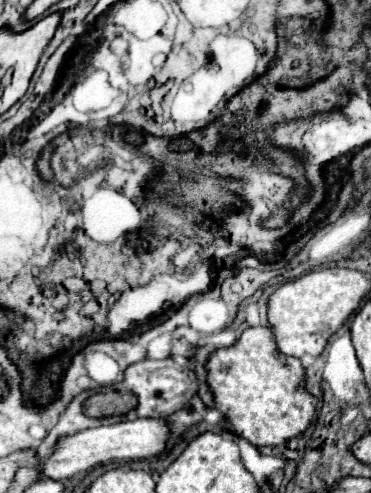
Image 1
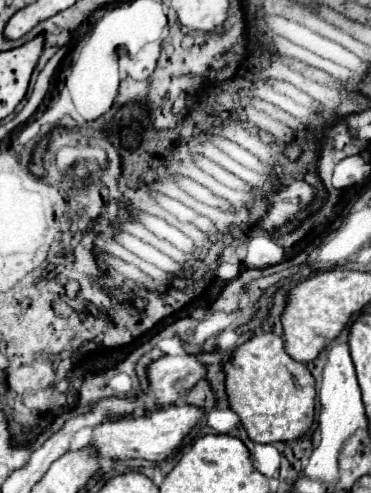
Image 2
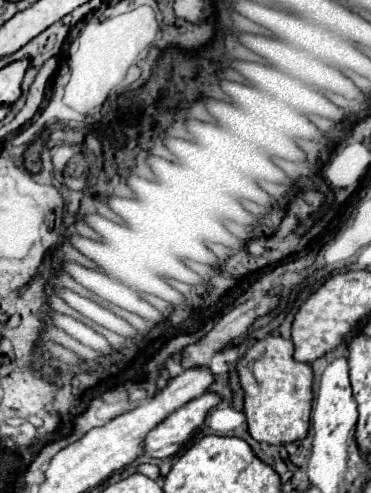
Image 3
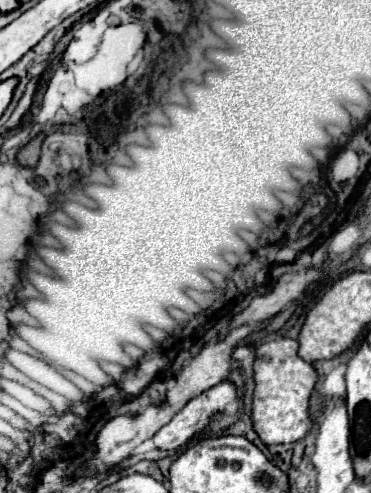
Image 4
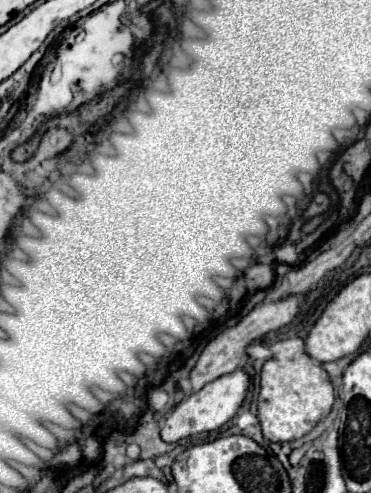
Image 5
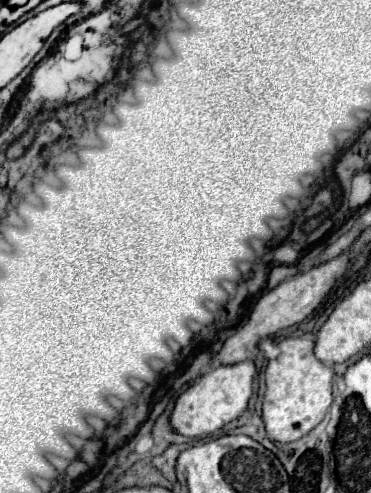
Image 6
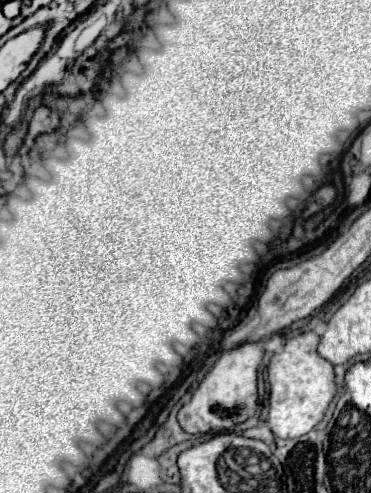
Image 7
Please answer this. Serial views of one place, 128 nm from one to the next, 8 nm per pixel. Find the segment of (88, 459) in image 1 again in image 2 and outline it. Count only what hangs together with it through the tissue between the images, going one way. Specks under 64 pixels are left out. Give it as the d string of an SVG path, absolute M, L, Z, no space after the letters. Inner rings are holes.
M172 404L168 408L162 408L154 412L152 416L128 416L118 422L104 422L94 428L92 434L92 446L96 446L98 454L102 458L144 458L150 462L162 462L166 460L184 440L184 436L196 426L196 422L204 416L204 410L200 406L192 404Z

